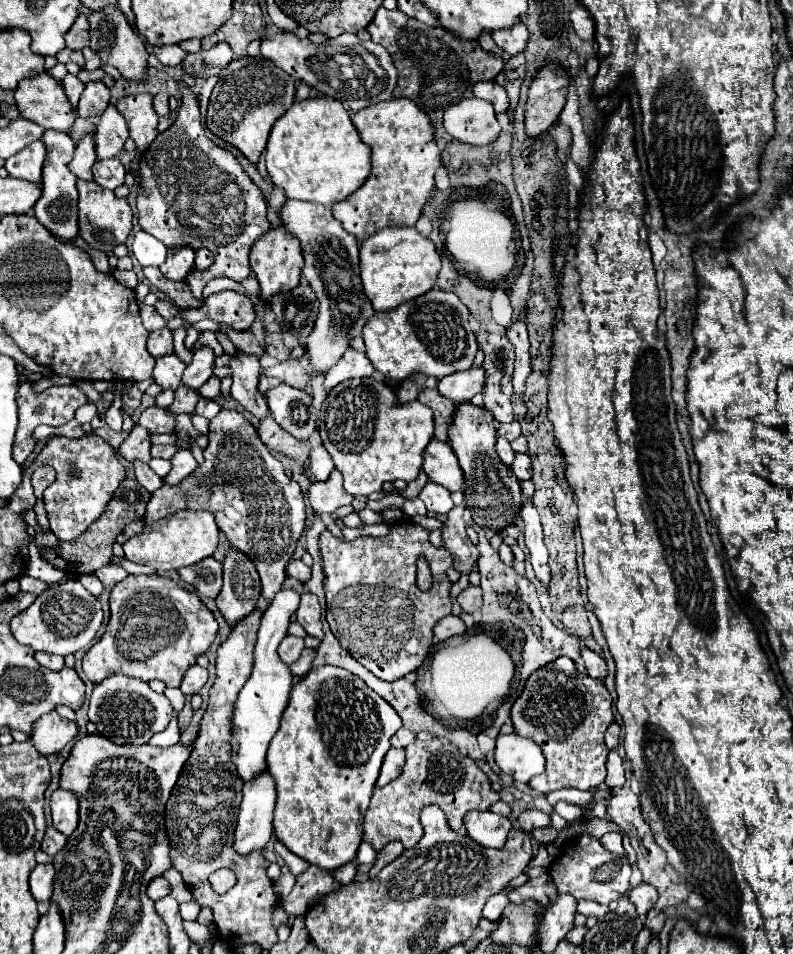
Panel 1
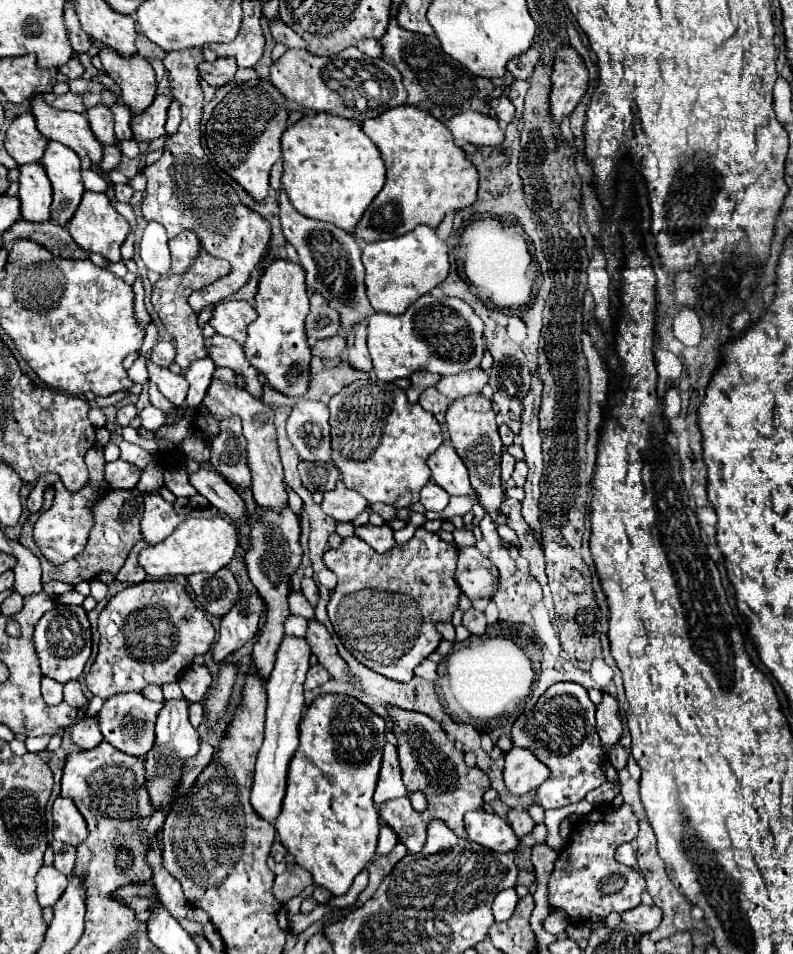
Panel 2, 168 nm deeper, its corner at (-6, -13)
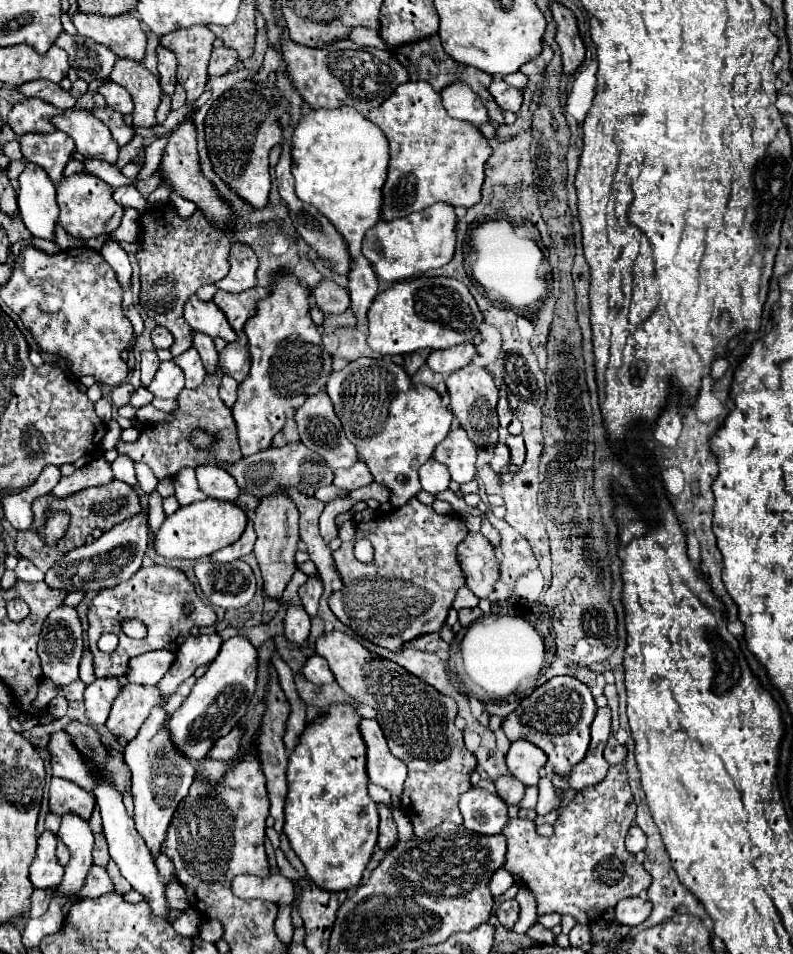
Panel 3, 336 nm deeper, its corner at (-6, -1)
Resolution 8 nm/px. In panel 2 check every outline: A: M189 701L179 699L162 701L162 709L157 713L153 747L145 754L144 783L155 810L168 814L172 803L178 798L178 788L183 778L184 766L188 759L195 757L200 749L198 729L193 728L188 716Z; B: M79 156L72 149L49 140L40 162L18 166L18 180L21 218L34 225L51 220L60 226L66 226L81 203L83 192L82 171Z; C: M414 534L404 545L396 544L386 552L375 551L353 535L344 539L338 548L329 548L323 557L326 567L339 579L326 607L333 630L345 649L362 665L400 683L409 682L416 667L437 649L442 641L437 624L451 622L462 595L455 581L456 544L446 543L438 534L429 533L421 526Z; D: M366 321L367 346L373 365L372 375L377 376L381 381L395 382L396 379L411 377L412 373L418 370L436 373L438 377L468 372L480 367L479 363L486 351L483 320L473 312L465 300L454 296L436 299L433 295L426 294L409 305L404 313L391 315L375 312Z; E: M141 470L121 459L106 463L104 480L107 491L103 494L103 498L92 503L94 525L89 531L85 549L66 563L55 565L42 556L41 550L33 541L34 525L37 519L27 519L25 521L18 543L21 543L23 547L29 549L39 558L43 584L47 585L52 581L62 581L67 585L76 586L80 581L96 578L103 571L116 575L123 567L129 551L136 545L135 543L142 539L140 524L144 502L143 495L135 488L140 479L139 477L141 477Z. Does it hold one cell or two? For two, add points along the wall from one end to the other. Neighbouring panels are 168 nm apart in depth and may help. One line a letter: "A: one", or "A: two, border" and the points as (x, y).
A: one
B: two, border (40, 162), (51, 185), (50, 219)
C: one
D: one
E: two, border (134, 488), (120, 489), (107, 491)

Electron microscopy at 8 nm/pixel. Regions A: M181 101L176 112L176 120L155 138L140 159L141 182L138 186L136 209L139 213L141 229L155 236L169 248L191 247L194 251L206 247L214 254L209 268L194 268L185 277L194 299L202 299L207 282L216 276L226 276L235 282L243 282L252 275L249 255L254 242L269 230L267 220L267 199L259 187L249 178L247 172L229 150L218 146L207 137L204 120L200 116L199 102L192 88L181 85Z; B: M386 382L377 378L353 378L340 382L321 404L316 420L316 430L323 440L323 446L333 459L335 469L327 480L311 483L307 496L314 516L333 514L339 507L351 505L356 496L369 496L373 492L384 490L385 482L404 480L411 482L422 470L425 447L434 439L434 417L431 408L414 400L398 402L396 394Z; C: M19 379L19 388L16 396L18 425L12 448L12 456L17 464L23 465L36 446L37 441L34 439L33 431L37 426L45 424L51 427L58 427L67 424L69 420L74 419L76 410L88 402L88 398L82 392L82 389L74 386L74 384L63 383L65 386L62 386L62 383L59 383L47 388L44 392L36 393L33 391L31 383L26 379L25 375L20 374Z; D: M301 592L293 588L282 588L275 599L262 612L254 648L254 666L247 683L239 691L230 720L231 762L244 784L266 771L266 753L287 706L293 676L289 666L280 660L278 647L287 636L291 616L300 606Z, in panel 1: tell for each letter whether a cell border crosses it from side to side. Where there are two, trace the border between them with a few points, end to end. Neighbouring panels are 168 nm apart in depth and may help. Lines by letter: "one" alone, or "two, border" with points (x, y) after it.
A: one
B: two, border (335, 469), (341, 474), (343, 487), (354, 496)
C: one
D: one

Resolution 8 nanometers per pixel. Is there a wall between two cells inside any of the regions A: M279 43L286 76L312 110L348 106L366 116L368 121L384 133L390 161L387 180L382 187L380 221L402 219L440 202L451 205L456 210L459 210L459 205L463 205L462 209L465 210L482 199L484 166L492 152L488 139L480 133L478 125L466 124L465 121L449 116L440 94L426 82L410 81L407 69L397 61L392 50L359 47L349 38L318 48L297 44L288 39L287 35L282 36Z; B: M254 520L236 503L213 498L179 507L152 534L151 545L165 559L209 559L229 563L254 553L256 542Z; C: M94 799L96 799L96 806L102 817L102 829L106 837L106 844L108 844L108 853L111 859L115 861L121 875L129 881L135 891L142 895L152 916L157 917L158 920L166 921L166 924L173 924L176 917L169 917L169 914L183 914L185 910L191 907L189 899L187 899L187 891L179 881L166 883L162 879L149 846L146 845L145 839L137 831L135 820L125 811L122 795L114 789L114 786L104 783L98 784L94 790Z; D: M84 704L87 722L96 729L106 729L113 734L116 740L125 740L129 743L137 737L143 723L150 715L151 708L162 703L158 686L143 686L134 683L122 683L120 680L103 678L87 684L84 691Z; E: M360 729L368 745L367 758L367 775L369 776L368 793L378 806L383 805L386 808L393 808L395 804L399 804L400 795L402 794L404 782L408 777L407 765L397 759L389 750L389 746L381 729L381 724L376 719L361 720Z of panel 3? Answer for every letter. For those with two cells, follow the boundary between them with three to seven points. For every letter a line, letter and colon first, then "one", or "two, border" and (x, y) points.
A: two, border (409, 80), (401, 84), (366, 116)
B: two, border (248, 518), (238, 538), (214, 552), (209, 558)
C: two, border (168, 883), (164, 887), (164, 894), (166, 902), (174, 912)
D: two, border (122, 683), (112, 700), (103, 726), (104, 728)
E: two, border (370, 782), (383, 787), (395, 803)

